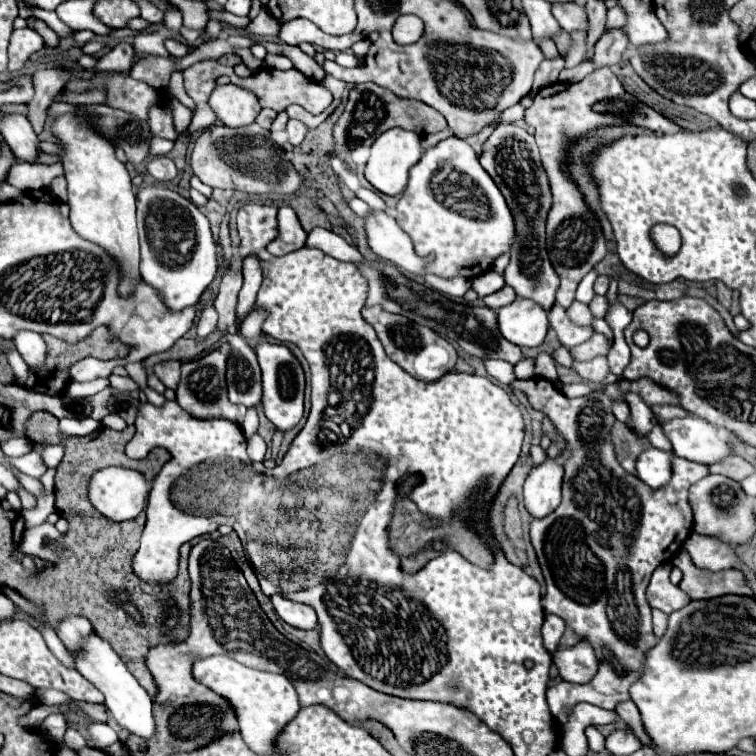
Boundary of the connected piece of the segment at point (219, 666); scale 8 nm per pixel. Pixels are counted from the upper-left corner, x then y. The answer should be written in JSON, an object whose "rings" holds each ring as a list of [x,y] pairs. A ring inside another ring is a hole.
{"rings":[[[222,654],[196,660],[192,666],[192,676],[200,684],[204,684],[206,688],[214,690],[218,696],[228,700],[228,704],[236,712],[242,738],[258,754],[274,752],[274,738],[300,710],[298,694],[286,676],[248,668]]]}

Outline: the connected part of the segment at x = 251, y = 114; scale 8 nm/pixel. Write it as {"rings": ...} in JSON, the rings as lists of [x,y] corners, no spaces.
{"rings":[[[234,84],[216,86],[210,96],[210,106],[216,112],[218,120],[230,128],[252,124],[262,110],[252,92],[246,92]]]}

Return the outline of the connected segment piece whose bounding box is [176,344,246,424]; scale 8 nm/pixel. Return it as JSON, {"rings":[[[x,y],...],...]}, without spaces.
{"rings":[[[222,344],[218,350],[208,352],[200,360],[184,362],[182,364],[182,378],[176,388],[176,400],[178,404],[196,418],[228,418],[236,424],[242,424],[246,406],[236,406],[228,400],[226,392],[226,356],[230,352],[228,344]]]}

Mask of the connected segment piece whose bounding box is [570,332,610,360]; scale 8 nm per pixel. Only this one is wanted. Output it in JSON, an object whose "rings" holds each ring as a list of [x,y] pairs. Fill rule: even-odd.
{"rings":[[[596,332],[596,334],[592,336],[592,340],[588,340],[588,342],[580,344],[580,346],[572,348],[570,352],[572,352],[572,356],[574,356],[576,360],[590,360],[590,358],[594,358],[594,356],[598,356],[598,354],[606,354],[608,350],[610,350],[610,348],[608,348],[604,336]],[[594,338],[598,338],[598,340],[594,340]]]}

